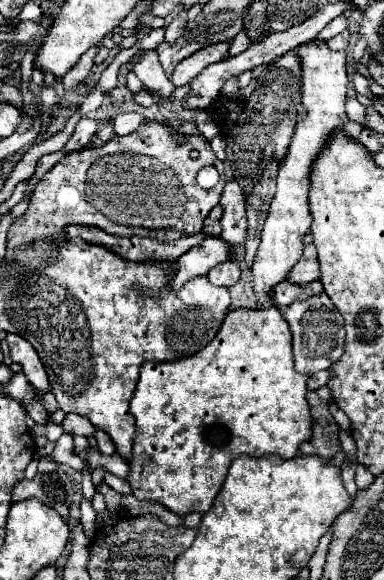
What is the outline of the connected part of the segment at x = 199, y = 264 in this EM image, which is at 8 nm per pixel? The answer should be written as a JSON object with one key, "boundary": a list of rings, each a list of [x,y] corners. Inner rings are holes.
{"boundary":[[[207,238],[201,246],[193,246],[189,252],[181,254],[173,264],[177,266],[171,272],[169,288],[179,290],[187,280],[195,276],[205,276],[213,266],[229,260],[229,244],[221,238]]]}

